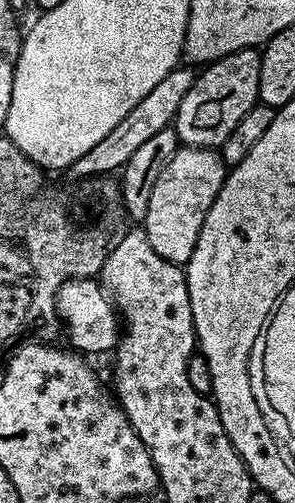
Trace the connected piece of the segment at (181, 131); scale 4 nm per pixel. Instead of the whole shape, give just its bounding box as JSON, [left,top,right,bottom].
[172,49,262,150]

